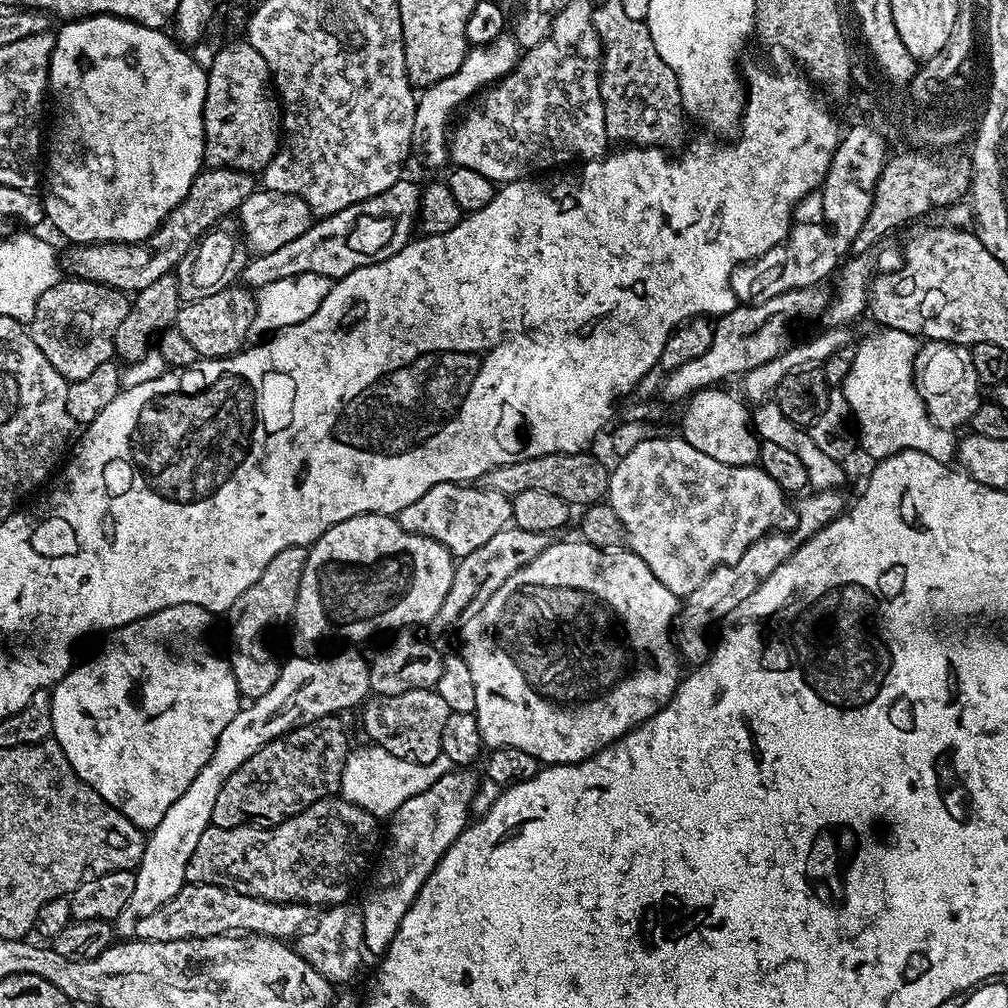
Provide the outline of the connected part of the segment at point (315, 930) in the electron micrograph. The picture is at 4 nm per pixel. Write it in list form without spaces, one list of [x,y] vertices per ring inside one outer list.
[[[345,902],[331,905],[323,912],[325,913],[316,922],[314,920],[312,925],[303,929],[295,937],[292,947],[304,961],[309,962],[310,966],[314,967],[318,974],[322,974],[329,983],[346,982],[353,978],[360,966],[362,954],[364,955],[364,923],[362,922],[361,907],[352,905],[352,902]]]

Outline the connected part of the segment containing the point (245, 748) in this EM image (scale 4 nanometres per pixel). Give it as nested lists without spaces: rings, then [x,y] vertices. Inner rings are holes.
[[[354,650],[330,658],[293,657],[281,665],[277,682],[266,694],[236,712],[229,725],[219,734],[210,762],[202,766],[182,798],[178,798],[174,806],[166,810],[162,822],[158,822],[158,826],[147,833],[144,853],[134,869],[134,894],[130,894],[126,910],[122,910],[122,914],[118,914],[114,921],[115,931],[119,935],[121,932],[121,937],[131,937],[136,931],[136,923],[146,918],[146,914],[154,914],[154,910],[166,906],[166,902],[170,902],[174,894],[184,888],[190,854],[194,854],[198,838],[202,838],[202,834],[212,823],[215,801],[226,778],[274,738],[288,735],[293,729],[309,724],[310,721],[336,716],[356,704],[361,705],[371,693],[369,661]]]

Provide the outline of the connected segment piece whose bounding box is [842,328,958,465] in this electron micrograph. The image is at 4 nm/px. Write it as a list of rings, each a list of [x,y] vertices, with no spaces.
[[[902,330],[877,331],[873,340],[855,345],[854,366],[842,385],[844,400],[856,419],[854,432],[859,447],[879,462],[899,452],[921,452],[951,465],[958,456],[958,436],[953,429],[939,428],[924,411],[924,403],[912,379],[912,367],[918,351],[917,337]]]

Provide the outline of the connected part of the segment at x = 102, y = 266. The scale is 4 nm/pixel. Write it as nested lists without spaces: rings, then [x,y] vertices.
[[[208,168],[194,178],[186,198],[160,225],[160,229],[137,244],[78,244],[62,252],[62,268],[69,277],[89,280],[117,288],[125,294],[146,290],[157,278],[169,275],[176,263],[192,249],[196,241],[217,227],[219,220],[239,213],[242,202],[257,191],[253,173],[239,172],[233,168]]]

